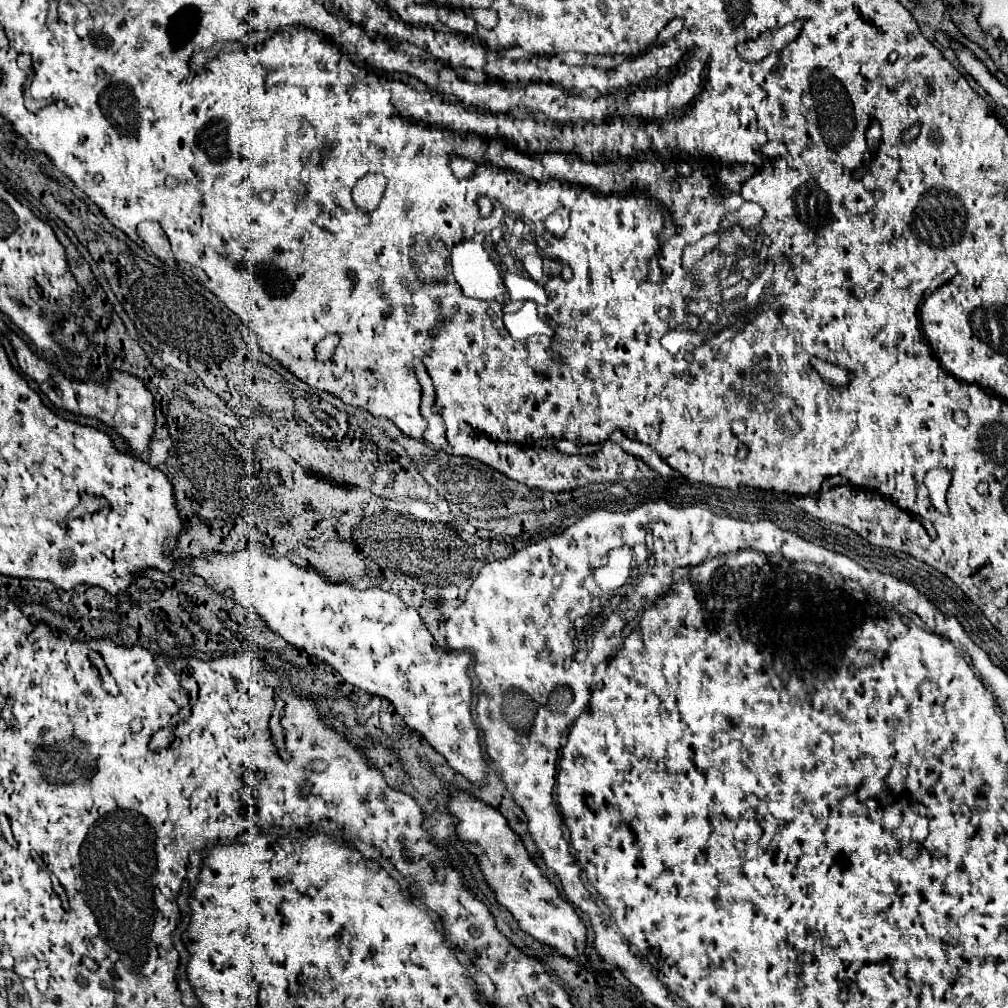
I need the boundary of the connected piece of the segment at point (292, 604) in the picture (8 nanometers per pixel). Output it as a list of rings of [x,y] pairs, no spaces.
[[[249,542],[247,547],[236,554],[214,556],[210,562],[192,560],[192,566],[184,574],[198,574],[208,584],[216,586],[220,592],[226,588],[234,590],[234,600],[248,610],[254,610],[266,620],[266,624],[280,634],[292,646],[306,650],[310,656],[316,656],[328,662],[348,684],[362,688],[370,694],[386,698],[394,710],[404,718],[404,722],[420,732],[436,752],[440,752],[448,764],[466,776],[470,782],[482,786],[488,774],[488,764],[482,758],[478,728],[470,720],[470,700],[472,700],[472,682],[466,674],[470,664],[468,654],[446,654],[434,646],[434,638],[422,624],[418,612],[406,606],[398,596],[392,596],[380,588],[356,590],[348,584],[330,584],[318,576],[312,568],[304,570],[288,560],[276,560],[267,552],[268,546],[262,542]]]

